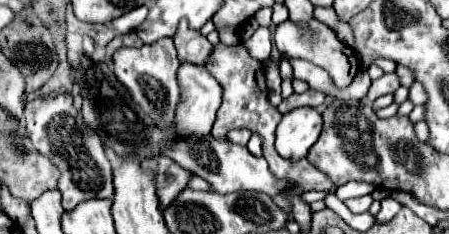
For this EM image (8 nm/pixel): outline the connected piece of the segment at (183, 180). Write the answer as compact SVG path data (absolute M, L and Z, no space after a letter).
M151 157L141 162L142 167L149 167L157 173L157 195L159 195L159 203L161 209L165 209L165 205L169 205L177 193L187 185L189 181L189 171L181 169L177 163L173 163L169 157Z

